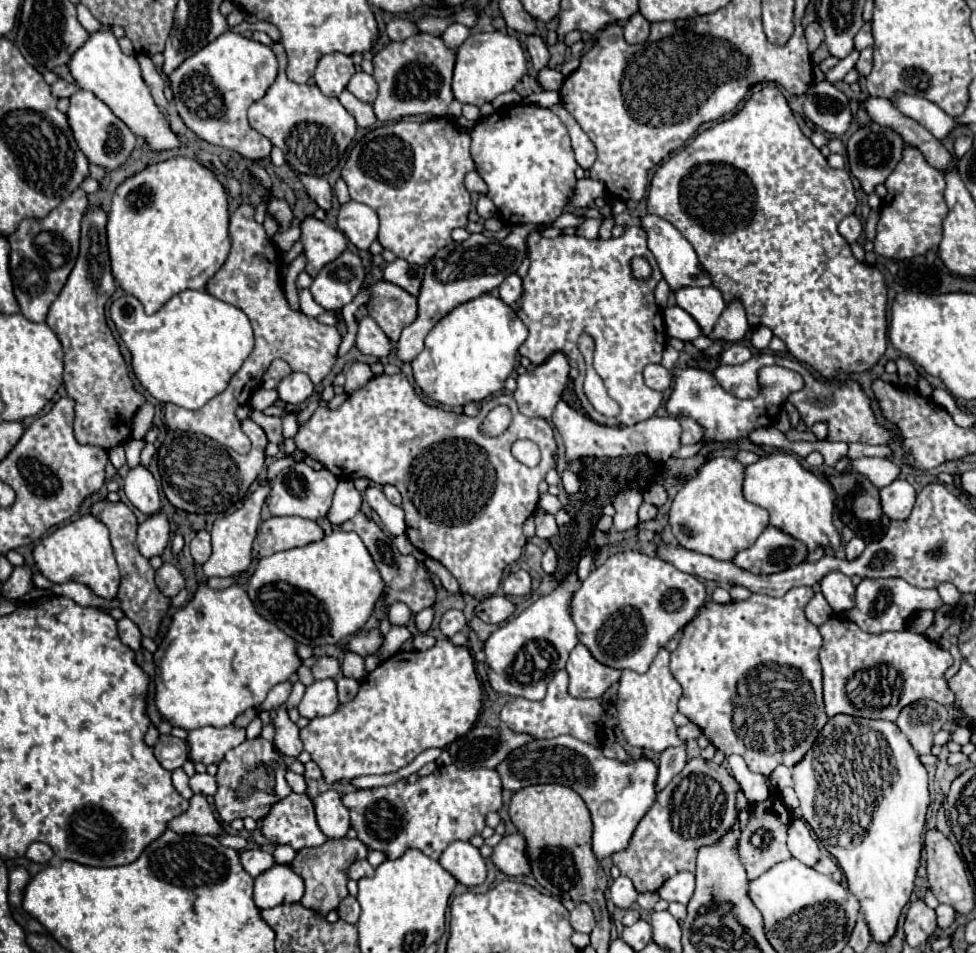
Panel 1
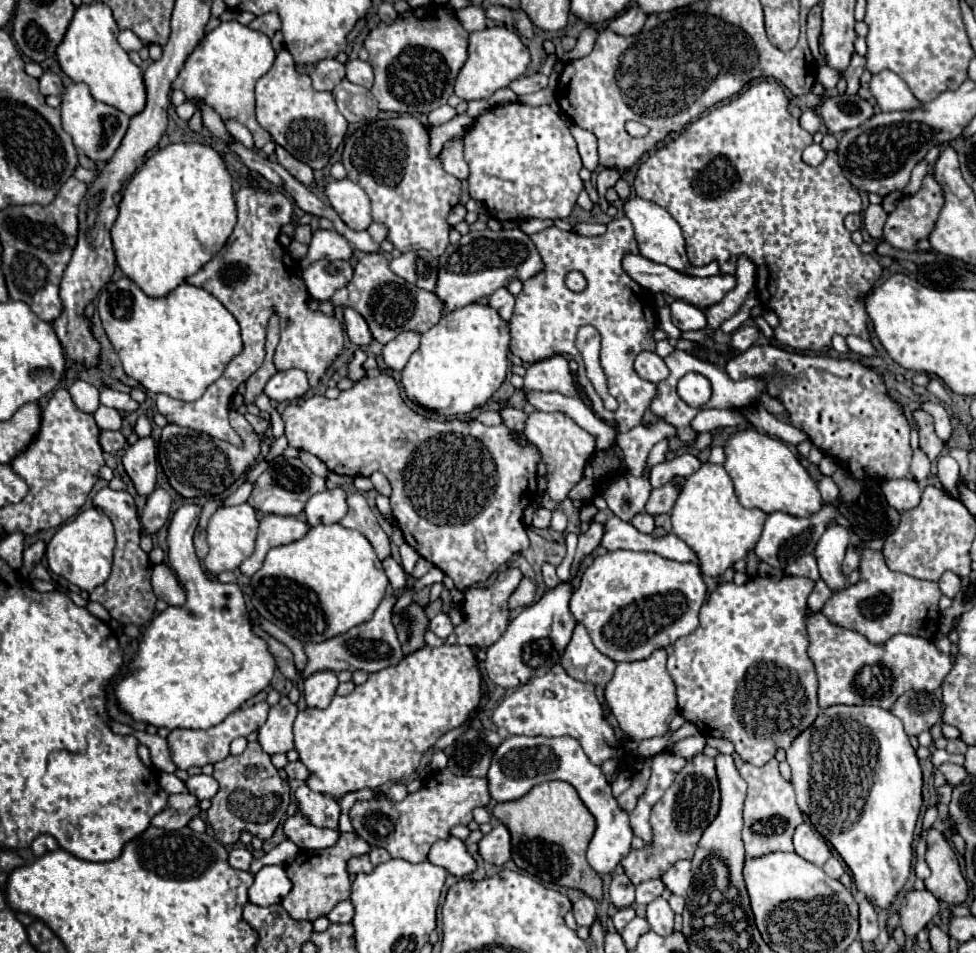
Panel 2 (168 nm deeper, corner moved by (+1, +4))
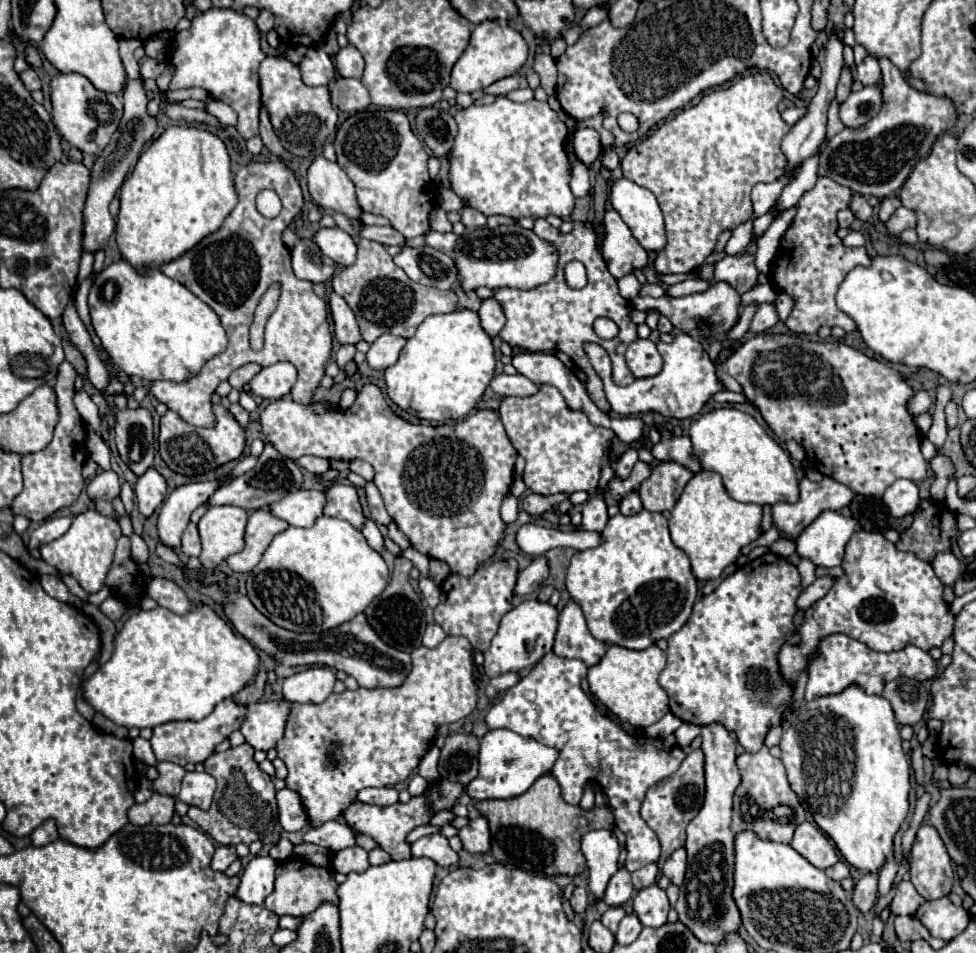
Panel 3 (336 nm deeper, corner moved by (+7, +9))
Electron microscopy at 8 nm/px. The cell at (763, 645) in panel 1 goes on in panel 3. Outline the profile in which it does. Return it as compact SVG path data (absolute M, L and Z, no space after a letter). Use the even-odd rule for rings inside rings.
M768 552L724 578L724 582L710 596L700 598L694 604L684 628L668 638L668 662L658 678L658 684L670 698L672 714L698 726L720 722L736 734L738 742L748 752L758 752L764 744L768 728L780 722L782 712L790 706L794 696L794 690L780 680L776 652L780 650L780 644L784 644L784 640L788 640L794 632L796 596L800 596L800 592L802 586L798 568L786 558Z

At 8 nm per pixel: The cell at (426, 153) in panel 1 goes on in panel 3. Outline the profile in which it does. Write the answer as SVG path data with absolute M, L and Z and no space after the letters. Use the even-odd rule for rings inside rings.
M362 110L348 116L334 140L340 168L356 186L356 198L364 212L390 220L406 238L428 232L428 214L436 206L436 192L428 186L426 150L400 110Z

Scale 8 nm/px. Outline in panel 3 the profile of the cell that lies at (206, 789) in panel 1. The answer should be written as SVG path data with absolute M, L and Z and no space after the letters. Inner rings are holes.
M186 772L178 800L186 802L188 806L198 806L200 810L208 810L212 804L214 790L216 780L208 772Z

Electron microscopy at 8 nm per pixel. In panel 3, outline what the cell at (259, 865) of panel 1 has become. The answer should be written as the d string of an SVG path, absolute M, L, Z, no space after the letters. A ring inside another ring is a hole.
M218 846L214 856L212 856L212 870L218 870L218 872L224 872L232 862L236 860L236 848L234 846Z

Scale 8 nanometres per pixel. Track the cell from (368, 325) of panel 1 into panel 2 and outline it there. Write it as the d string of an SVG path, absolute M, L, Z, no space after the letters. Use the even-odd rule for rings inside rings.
M344 309L344 321L346 321L346 333L350 337L350 341L358 347L364 347L364 345L370 345L370 341L374 339L370 329L368 329L368 323L366 319L354 311L354 309Z

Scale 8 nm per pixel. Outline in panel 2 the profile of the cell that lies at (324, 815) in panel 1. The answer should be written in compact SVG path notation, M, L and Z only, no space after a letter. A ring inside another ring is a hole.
M300 785L296 789L296 801L298 801L298 809L302 809L306 817L310 817L312 825L338 829L338 819L342 815L342 809L332 795L316 793L308 785Z

